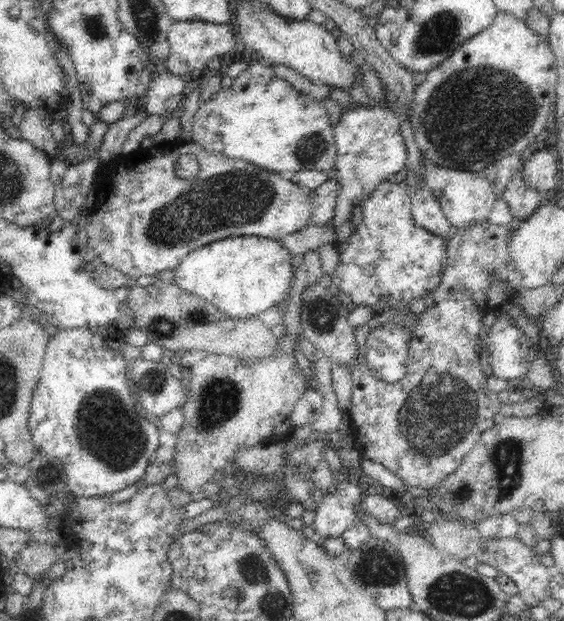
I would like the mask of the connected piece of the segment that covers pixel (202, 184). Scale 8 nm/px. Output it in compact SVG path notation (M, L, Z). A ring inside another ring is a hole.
M173 143L152 145L144 149L139 148L131 154L121 155L120 159L102 176L95 186L93 195L91 197L92 207L84 230L88 236L89 246L94 250L95 256L100 256L103 264L110 268L119 270L122 275L126 275L128 280L138 279L141 276L155 276L162 270L175 270L175 268L183 261L188 254L201 246L210 244L214 241L219 241L225 238L232 238L236 236L256 236L262 238L274 238L282 240L283 237L288 236L298 230L303 229L312 223L312 209L311 209L311 195L312 191L307 188L302 188L298 184L294 184L290 180L284 180L279 173L260 168L255 164L246 162L240 159L228 158L216 152L204 150L202 147L190 143ZM182 155L194 155L199 162L198 172L192 178L180 178L176 176L174 164L176 160Z

